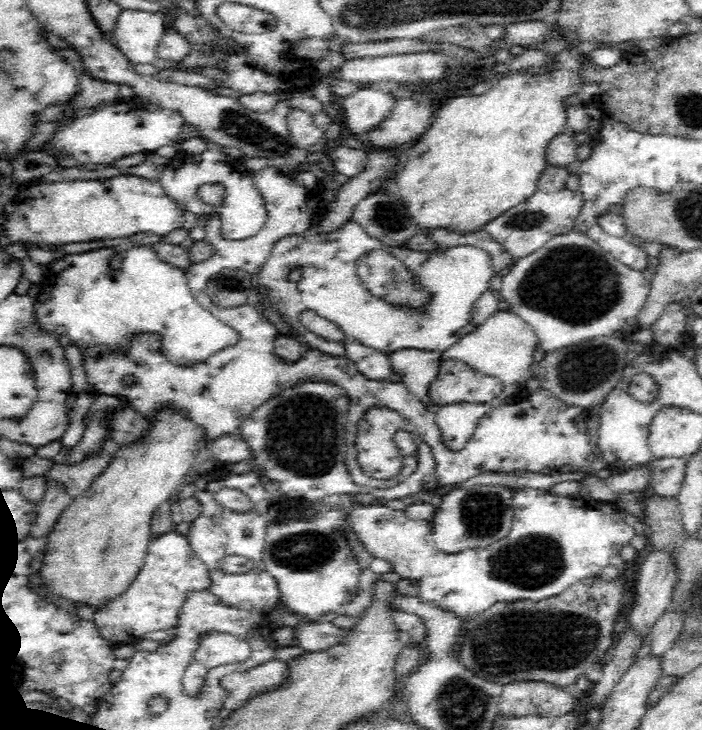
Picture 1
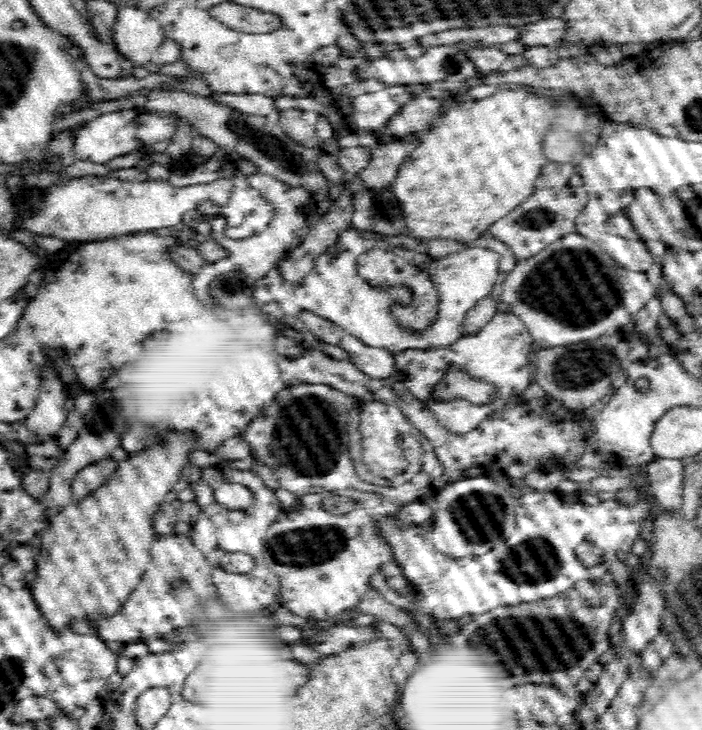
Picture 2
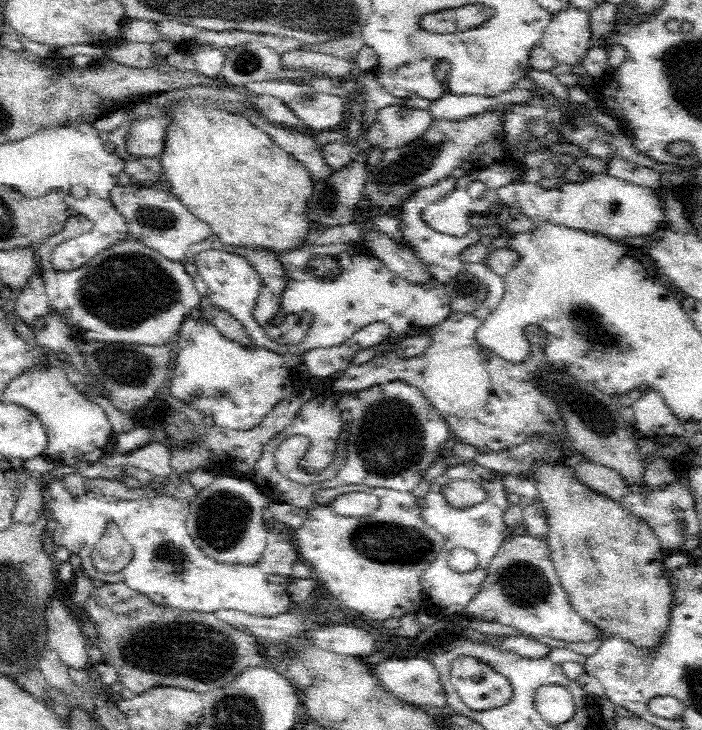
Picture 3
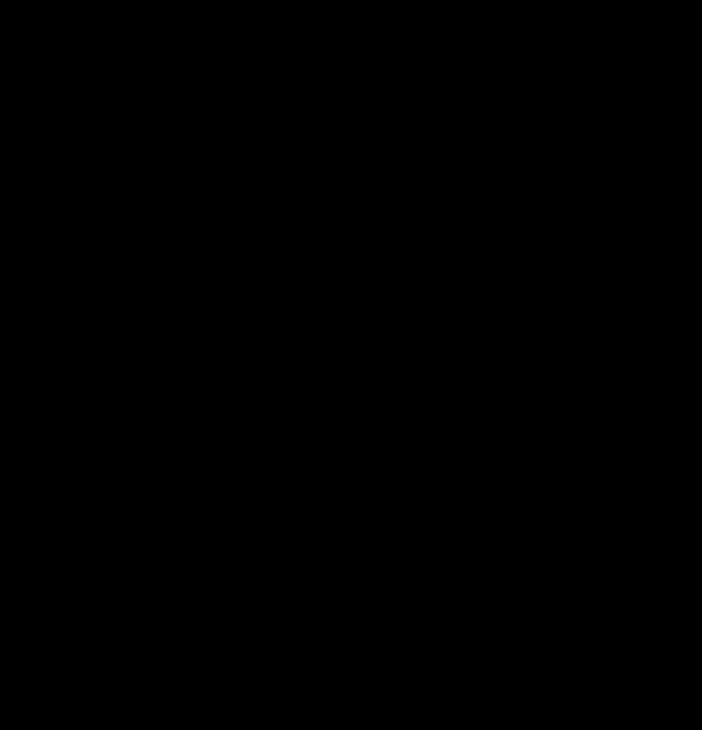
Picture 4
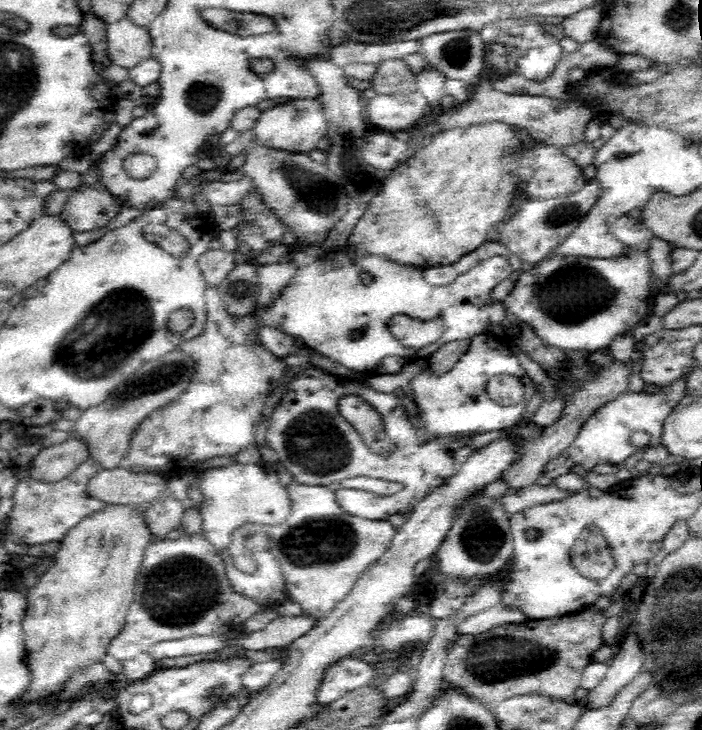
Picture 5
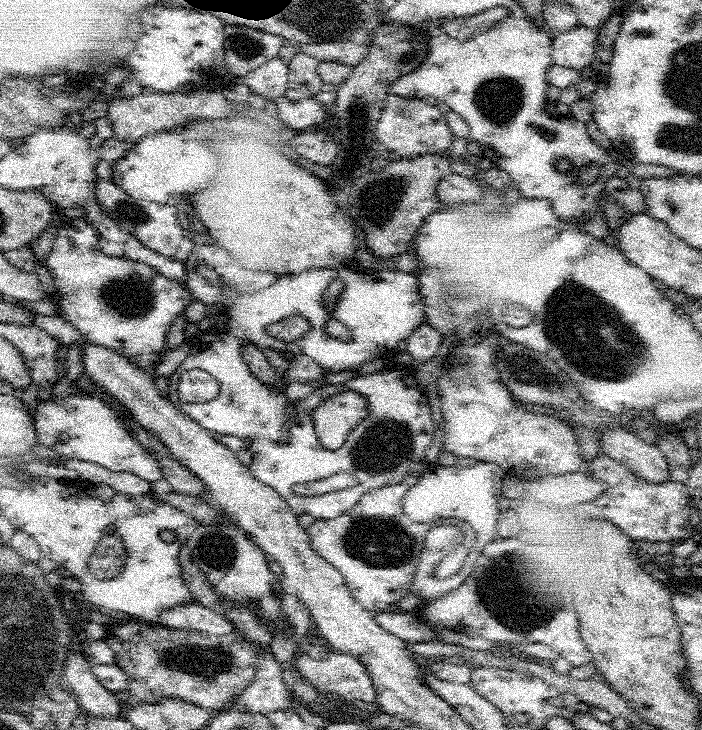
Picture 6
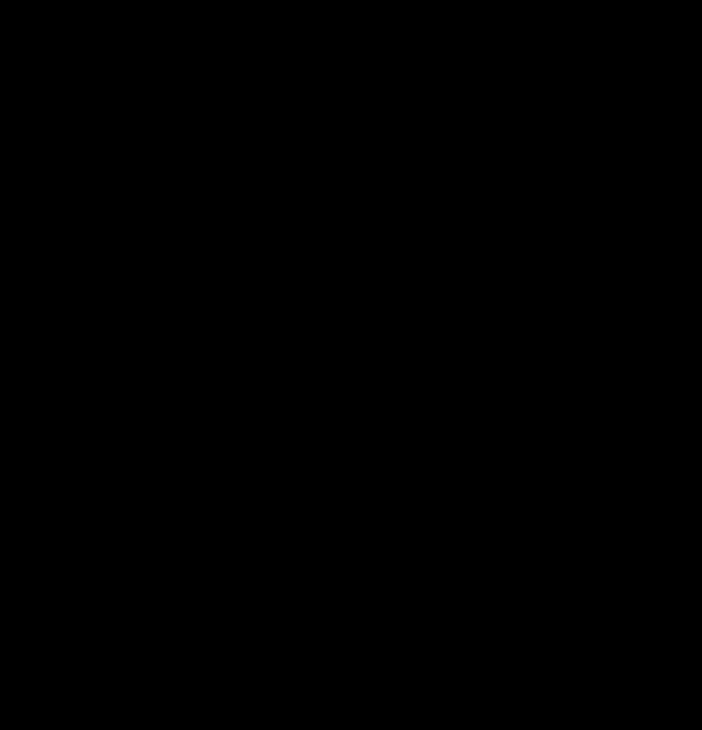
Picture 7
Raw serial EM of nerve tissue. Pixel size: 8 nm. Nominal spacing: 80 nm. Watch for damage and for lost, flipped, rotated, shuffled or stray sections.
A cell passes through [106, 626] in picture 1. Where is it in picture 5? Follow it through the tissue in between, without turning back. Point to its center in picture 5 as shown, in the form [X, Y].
[183, 591]

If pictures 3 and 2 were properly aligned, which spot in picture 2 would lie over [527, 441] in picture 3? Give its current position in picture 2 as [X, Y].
[174, 441]

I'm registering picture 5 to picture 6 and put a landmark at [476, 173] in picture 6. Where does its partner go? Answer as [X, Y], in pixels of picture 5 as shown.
[225, 173]

